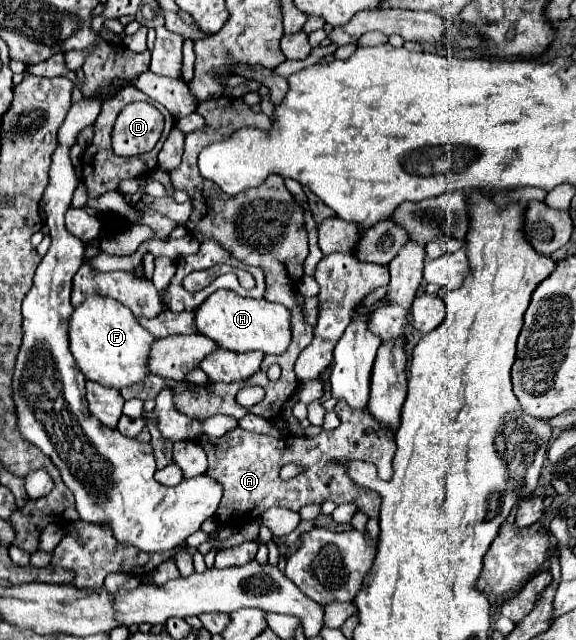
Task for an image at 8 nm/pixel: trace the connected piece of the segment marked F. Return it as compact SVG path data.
M90 297L78 305L70 319L70 351L86 379L106 387L124 389L150 375L148 357L156 337L142 329L134 313L110 297Z

